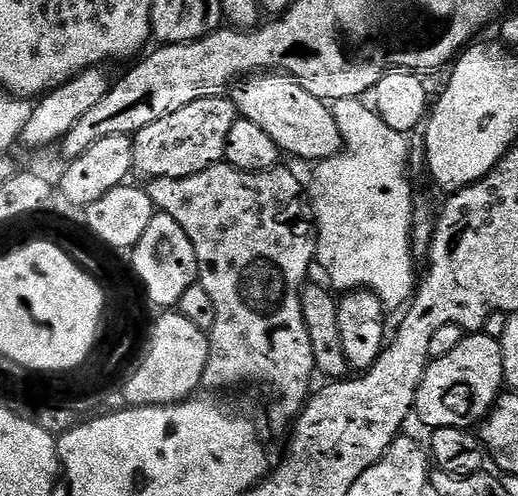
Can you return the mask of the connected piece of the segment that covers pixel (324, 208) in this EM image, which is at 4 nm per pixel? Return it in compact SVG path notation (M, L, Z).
M358 98L348 99L345 106L342 106L345 108L338 110L339 128L345 144L343 150L331 159L314 164L311 207L315 210L315 223L319 226L315 254L318 266L323 266L323 271L327 274L326 282L336 292L346 293L360 289L371 291L383 302L384 308L403 309L410 304L417 290L417 255L411 241L416 196L411 195L412 180L407 166L408 136L397 129L389 129L389 125L385 125L383 118L370 106L358 107L359 103Z

